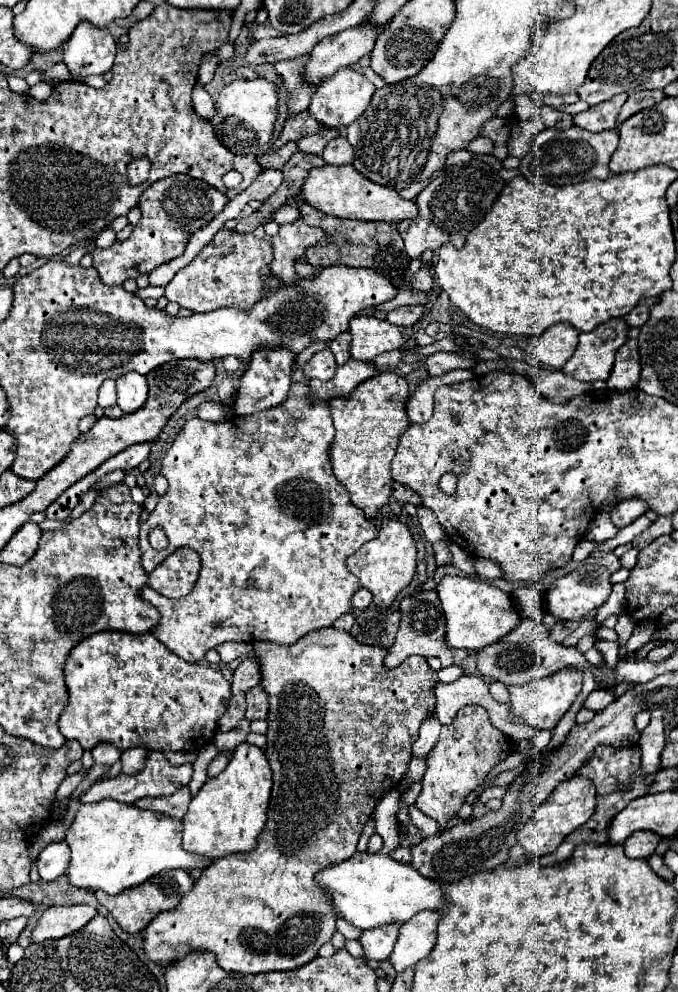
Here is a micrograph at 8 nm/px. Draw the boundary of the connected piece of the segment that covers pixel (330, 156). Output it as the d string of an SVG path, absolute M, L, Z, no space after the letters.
M340 137L340 139L332 139L322 153L322 159L328 165L350 165L354 159L354 151L352 145L348 143L348 139Z

